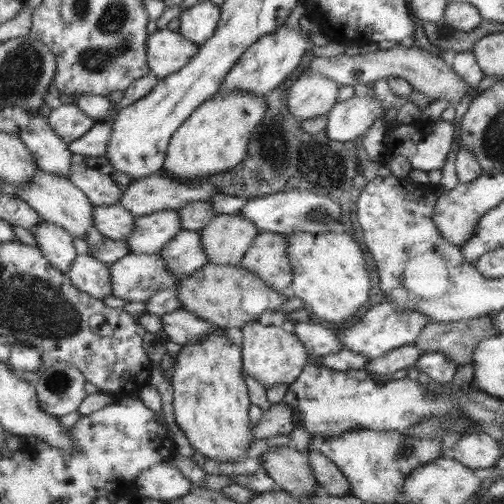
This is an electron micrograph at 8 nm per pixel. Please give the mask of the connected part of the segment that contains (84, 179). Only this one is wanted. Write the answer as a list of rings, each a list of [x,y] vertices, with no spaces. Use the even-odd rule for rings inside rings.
[[[82,154],[72,155],[68,179],[74,183],[94,206],[118,203],[126,192],[126,178],[122,171],[110,165],[106,156],[91,157]]]

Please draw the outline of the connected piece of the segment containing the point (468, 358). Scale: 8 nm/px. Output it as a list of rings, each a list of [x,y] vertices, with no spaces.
[[[490,315],[456,322],[430,322],[412,345],[418,345],[424,353],[442,353],[450,361],[464,365],[472,362],[474,348],[482,339],[501,333]]]

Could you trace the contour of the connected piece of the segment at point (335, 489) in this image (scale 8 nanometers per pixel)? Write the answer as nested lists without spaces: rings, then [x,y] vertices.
[[[310,450],[308,459],[317,481],[316,495],[344,497],[351,494],[348,478],[326,456],[316,450]]]

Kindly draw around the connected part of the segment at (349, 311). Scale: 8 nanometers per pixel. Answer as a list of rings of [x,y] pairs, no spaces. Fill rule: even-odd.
[[[294,230],[294,232],[284,235],[288,237],[286,253],[288,253],[290,263],[292,263],[293,280],[291,284],[294,296],[303,300],[316,321],[327,320],[338,324],[352,318],[356,313],[363,312],[362,307],[370,300],[370,287],[372,286],[370,283],[370,270],[368,270],[368,264],[366,258],[364,258],[364,250],[352,238],[351,232],[310,234]]]

